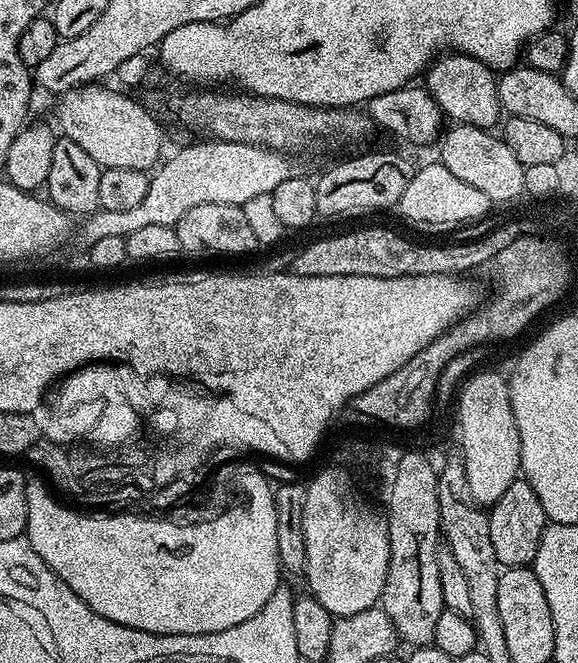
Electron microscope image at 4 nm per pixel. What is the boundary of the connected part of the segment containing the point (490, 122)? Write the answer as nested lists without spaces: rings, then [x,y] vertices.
[[[445,51],[437,55],[426,69],[426,87],[434,102],[449,121],[478,126],[489,130],[495,129],[496,119],[501,119],[502,109],[498,90],[497,73],[487,68],[483,62],[464,52]]]

